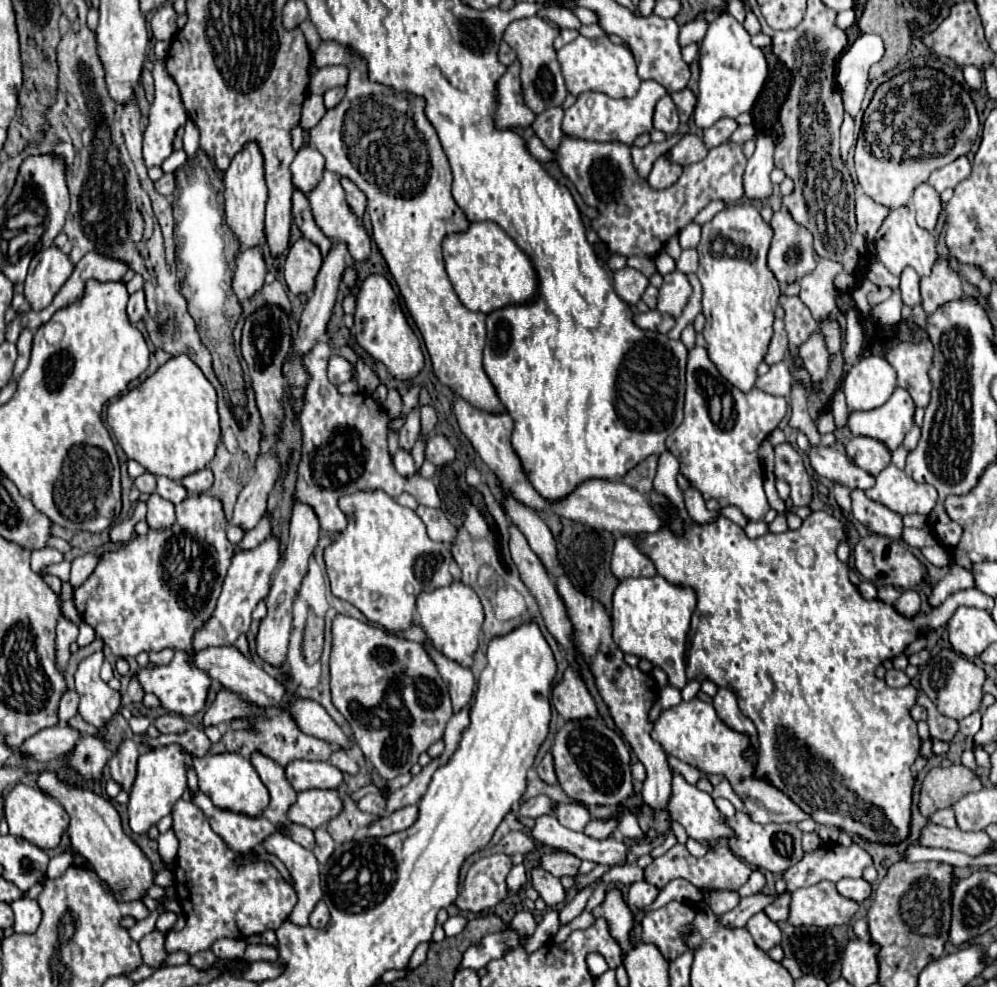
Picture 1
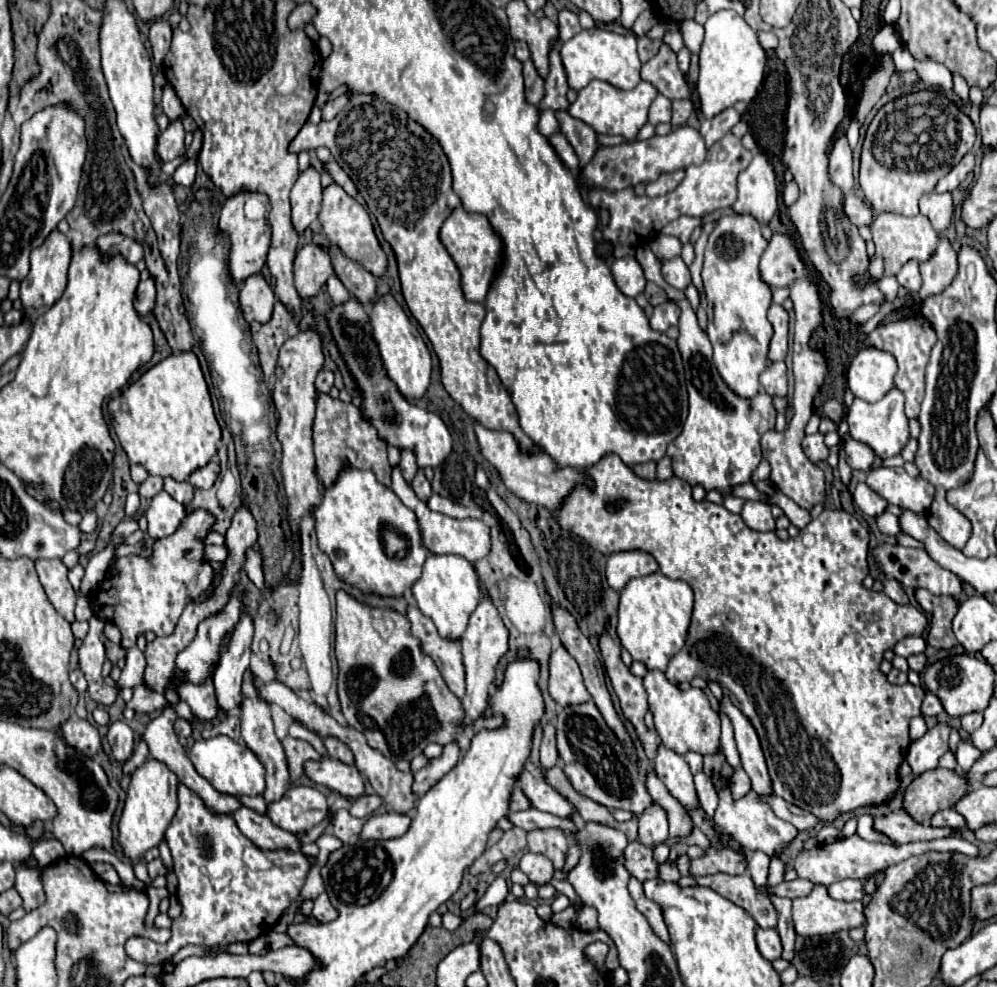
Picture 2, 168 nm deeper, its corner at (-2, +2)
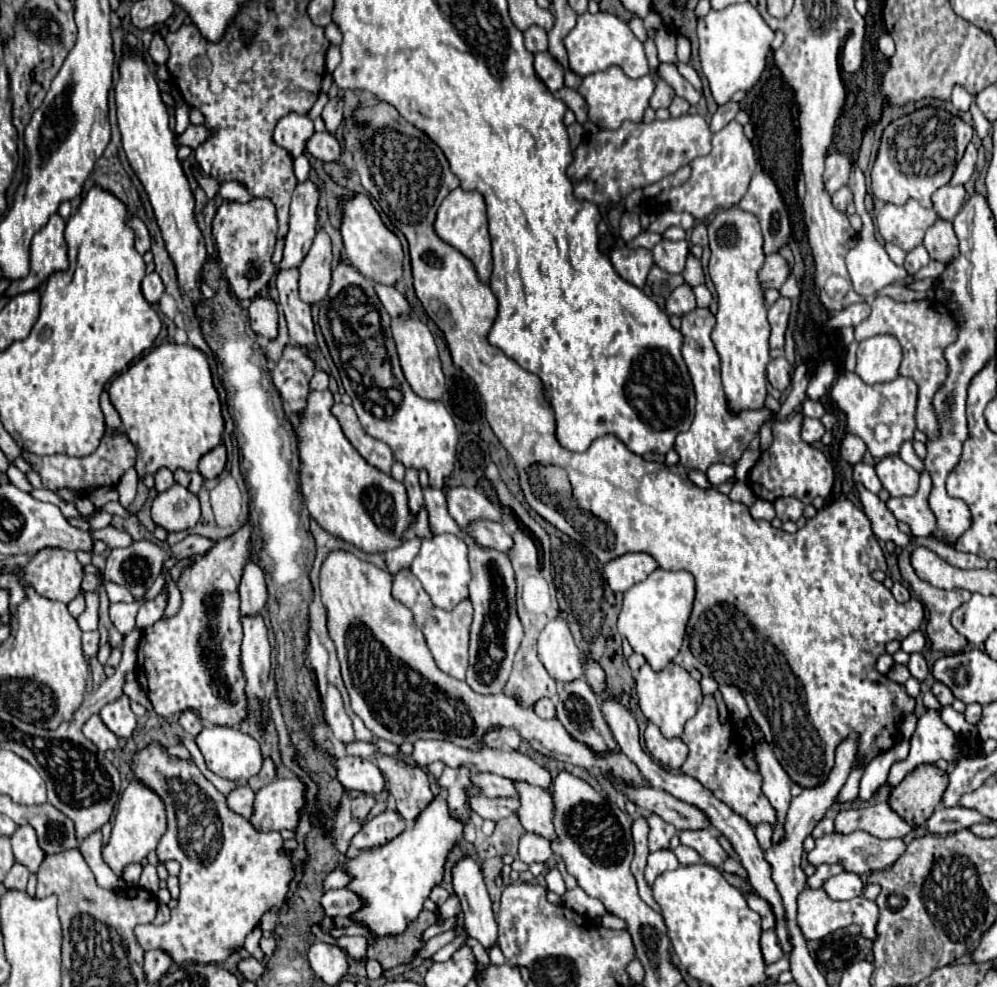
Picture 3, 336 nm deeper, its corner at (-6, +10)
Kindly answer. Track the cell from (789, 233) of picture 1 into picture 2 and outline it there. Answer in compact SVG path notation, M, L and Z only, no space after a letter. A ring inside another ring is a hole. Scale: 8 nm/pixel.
M776 233L760 259L760 279L770 287L790 287L796 279L804 277L804 263L794 247L790 235Z

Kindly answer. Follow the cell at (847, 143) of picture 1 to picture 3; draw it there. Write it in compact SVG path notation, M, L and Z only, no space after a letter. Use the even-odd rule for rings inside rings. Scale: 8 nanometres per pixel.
M830 153L826 157L826 171L824 171L824 183L826 191L836 193L840 187L848 185L848 175L850 175L850 159L842 153Z

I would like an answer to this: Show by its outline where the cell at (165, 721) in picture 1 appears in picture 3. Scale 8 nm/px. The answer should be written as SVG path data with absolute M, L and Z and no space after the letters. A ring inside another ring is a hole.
M182 711L180 713L180 725L192 737L196 737L202 731L202 721L194 711Z

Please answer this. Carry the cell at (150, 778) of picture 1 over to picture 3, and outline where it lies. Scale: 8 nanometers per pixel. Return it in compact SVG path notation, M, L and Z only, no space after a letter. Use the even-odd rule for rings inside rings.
M132 779L120 799L118 815L116 815L114 827L112 827L112 837L110 837L110 843L102 849L102 857L112 867L114 873L122 875L122 869L128 863L140 863L152 849L156 849L164 831L166 831L164 801L150 787Z

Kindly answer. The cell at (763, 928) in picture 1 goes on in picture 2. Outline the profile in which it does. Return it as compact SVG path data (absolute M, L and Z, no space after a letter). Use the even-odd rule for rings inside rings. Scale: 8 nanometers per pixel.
M758 927L756 929L756 943L758 943L758 951L768 961L774 961L782 955L782 943L780 943L776 929L760 929Z

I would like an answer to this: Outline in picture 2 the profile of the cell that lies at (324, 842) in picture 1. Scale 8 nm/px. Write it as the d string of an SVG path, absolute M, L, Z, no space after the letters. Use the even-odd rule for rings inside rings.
M240 795L240 797L238 797L238 801L240 801L242 805L246 805L246 807L250 807L250 809L254 809L254 811L258 811L258 813L266 815L266 801L264 801L264 797L262 797L262 795L256 795L256 797Z

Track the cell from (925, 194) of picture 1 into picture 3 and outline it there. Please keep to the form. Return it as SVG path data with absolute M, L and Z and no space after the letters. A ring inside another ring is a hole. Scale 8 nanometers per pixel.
M944 185L938 191L934 191L932 205L934 205L934 211L938 213L938 217L946 219L946 221L952 221L962 207L964 195L966 195L966 189L962 185L960 187Z

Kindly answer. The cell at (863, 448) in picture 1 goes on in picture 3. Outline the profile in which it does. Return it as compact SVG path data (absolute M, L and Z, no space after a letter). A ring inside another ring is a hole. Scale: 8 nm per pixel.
M848 433L848 435L844 437L844 441L842 441L840 455L842 455L850 465L856 465L856 463L860 463L860 461L864 459L864 455L866 455L866 443L864 443L860 437Z

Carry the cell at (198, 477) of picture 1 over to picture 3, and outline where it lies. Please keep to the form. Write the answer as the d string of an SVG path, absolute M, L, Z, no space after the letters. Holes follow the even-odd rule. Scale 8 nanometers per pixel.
M218 445L216 449L212 449L208 455L200 459L198 471L204 479L216 479L224 471L224 465L226 465L226 447Z

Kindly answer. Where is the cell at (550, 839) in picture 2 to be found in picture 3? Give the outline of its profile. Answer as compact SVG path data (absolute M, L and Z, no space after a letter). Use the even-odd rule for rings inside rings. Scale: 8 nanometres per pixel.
M516 783L520 799L520 823L528 833L536 833L548 841L558 841L554 831L554 799L550 791L540 791L528 783Z

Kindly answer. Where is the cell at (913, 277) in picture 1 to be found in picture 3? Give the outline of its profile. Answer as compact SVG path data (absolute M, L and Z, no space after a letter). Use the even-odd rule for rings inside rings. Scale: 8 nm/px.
M920 245L920 247L912 249L912 251L906 255L904 269L906 269L910 275L914 275L914 273L918 273L924 265L928 265L928 261L930 261L930 257L928 257L926 249Z

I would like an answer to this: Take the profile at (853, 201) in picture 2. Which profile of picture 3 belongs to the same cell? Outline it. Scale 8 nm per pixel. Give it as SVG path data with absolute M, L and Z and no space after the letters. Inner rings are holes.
M842 187L840 191L836 191L836 193L832 195L834 207L836 207L838 211L842 211L842 213L846 213L848 203L852 203L852 201L854 201L854 195L852 195L852 191L850 191L848 187Z

